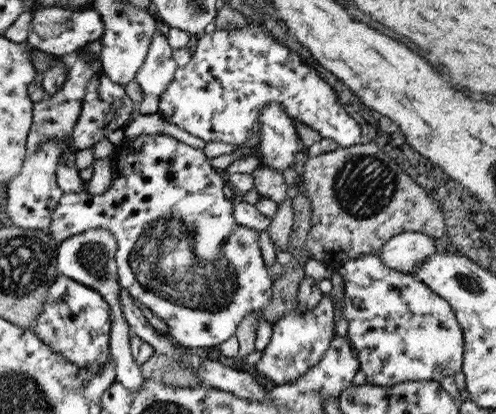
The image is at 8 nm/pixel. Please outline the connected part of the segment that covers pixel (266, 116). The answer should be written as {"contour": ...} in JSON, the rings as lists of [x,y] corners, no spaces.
{"contour":[[[270,102],[259,111],[257,123],[261,127],[259,164],[277,171],[292,166],[304,149],[297,147],[299,138],[290,119],[283,113],[283,108],[276,102]]]}

